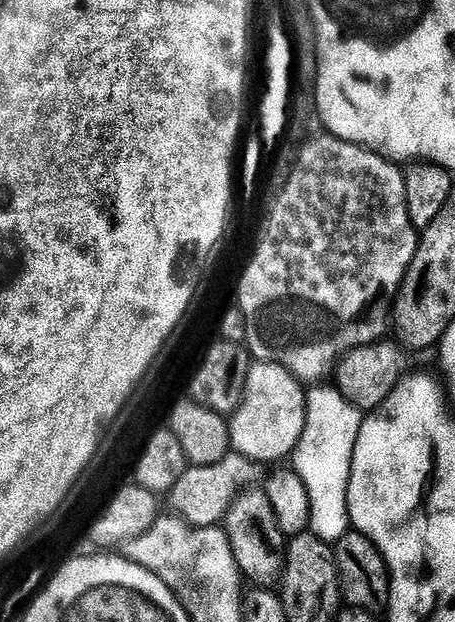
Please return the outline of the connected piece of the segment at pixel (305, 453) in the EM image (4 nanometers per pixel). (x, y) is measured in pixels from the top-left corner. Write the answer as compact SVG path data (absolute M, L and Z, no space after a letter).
M315 384L306 391L307 419L302 443L293 458L293 473L307 489L308 504L313 508L314 529L338 535L349 526L347 489L351 479L353 448L363 421L361 411L345 399L341 391L334 385L323 385L327 384Z

